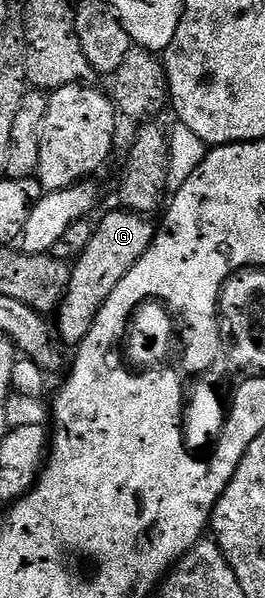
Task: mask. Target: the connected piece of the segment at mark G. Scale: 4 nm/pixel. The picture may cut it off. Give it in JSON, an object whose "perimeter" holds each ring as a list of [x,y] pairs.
{"perimeter":[[[117,211],[110,212],[102,221],[97,221],[92,242],[88,242],[84,254],[73,261],[70,286],[66,297],[56,309],[56,335],[63,345],[77,346],[82,343],[88,330],[92,330],[104,302],[108,302],[108,294],[112,294],[112,290],[120,286],[124,274],[128,274],[132,266],[136,266],[136,262],[154,240],[156,224],[151,217],[141,216],[139,212]]]}

